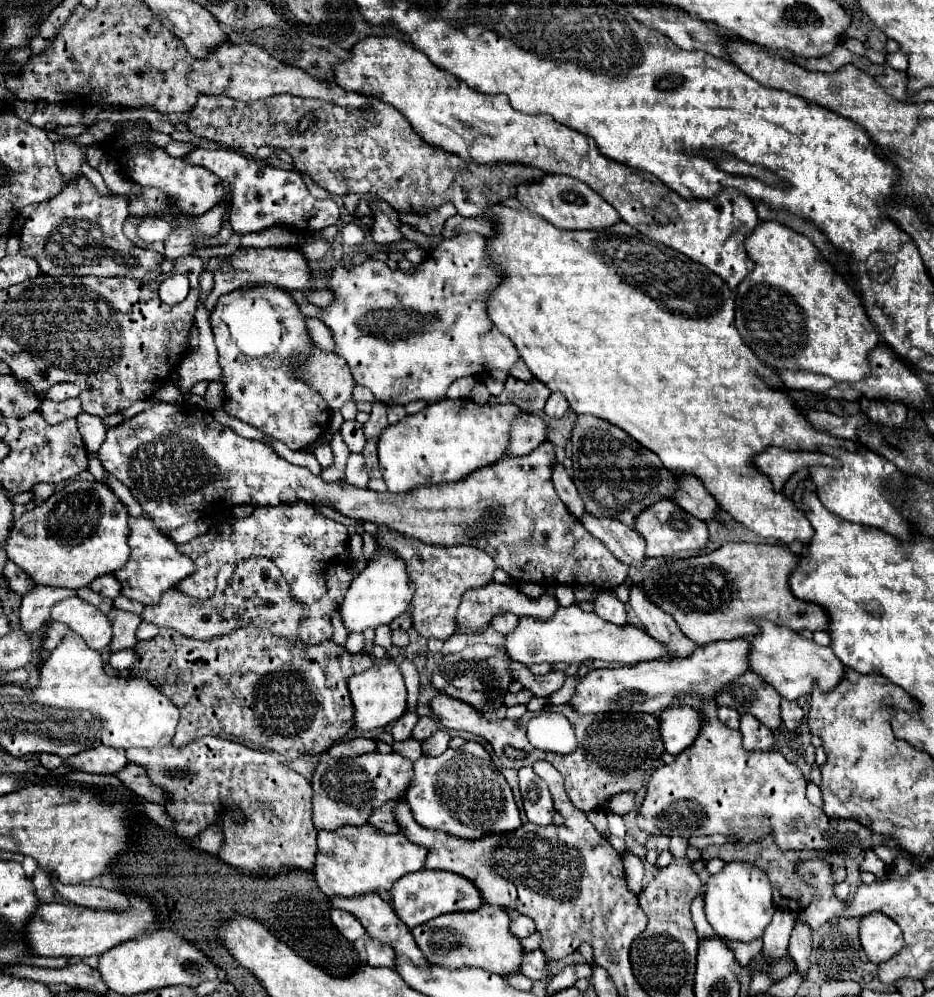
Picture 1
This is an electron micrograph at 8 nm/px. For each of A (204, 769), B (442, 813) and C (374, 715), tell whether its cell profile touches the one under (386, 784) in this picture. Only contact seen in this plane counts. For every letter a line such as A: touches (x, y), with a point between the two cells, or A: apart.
A: touches (311, 806)
B: touches (410, 779)
C: apart

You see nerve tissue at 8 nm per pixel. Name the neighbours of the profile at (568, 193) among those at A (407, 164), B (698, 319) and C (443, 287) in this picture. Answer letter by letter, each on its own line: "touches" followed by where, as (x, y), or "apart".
A: touches (526, 181)
B: touches (563, 228)
C: apart

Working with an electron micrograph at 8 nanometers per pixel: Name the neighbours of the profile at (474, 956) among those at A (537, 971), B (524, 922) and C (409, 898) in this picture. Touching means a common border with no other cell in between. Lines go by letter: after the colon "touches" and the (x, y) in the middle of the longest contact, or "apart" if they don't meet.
A: touches (521, 961)
B: touches (511, 932)
C: touches (448, 912)

